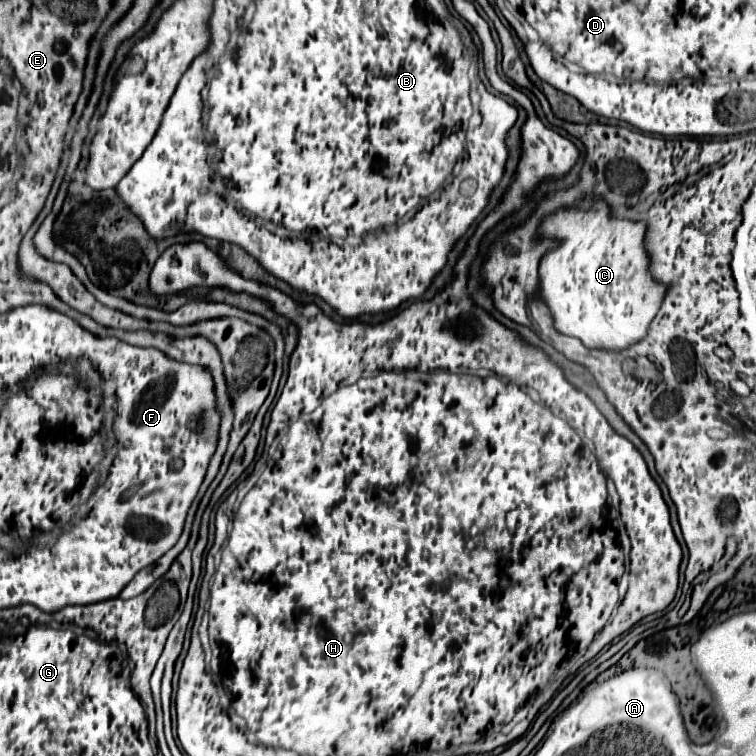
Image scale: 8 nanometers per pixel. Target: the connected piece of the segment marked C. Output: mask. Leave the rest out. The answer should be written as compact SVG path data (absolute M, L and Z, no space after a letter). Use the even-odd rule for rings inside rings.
M591 197L585 199L579 205L579 209L559 211L541 223L539 229L541 237L553 237L561 241L561 245L549 251L539 265L541 277L539 293L551 309L557 331L581 339L585 347L603 347L615 351L621 347L629 347L645 337L651 319L657 315L661 307L665 287L655 283L647 271L649 257L643 249L643 231L645 231L643 223L619 221L615 217L611 223L609 207L603 201L593 203Z

